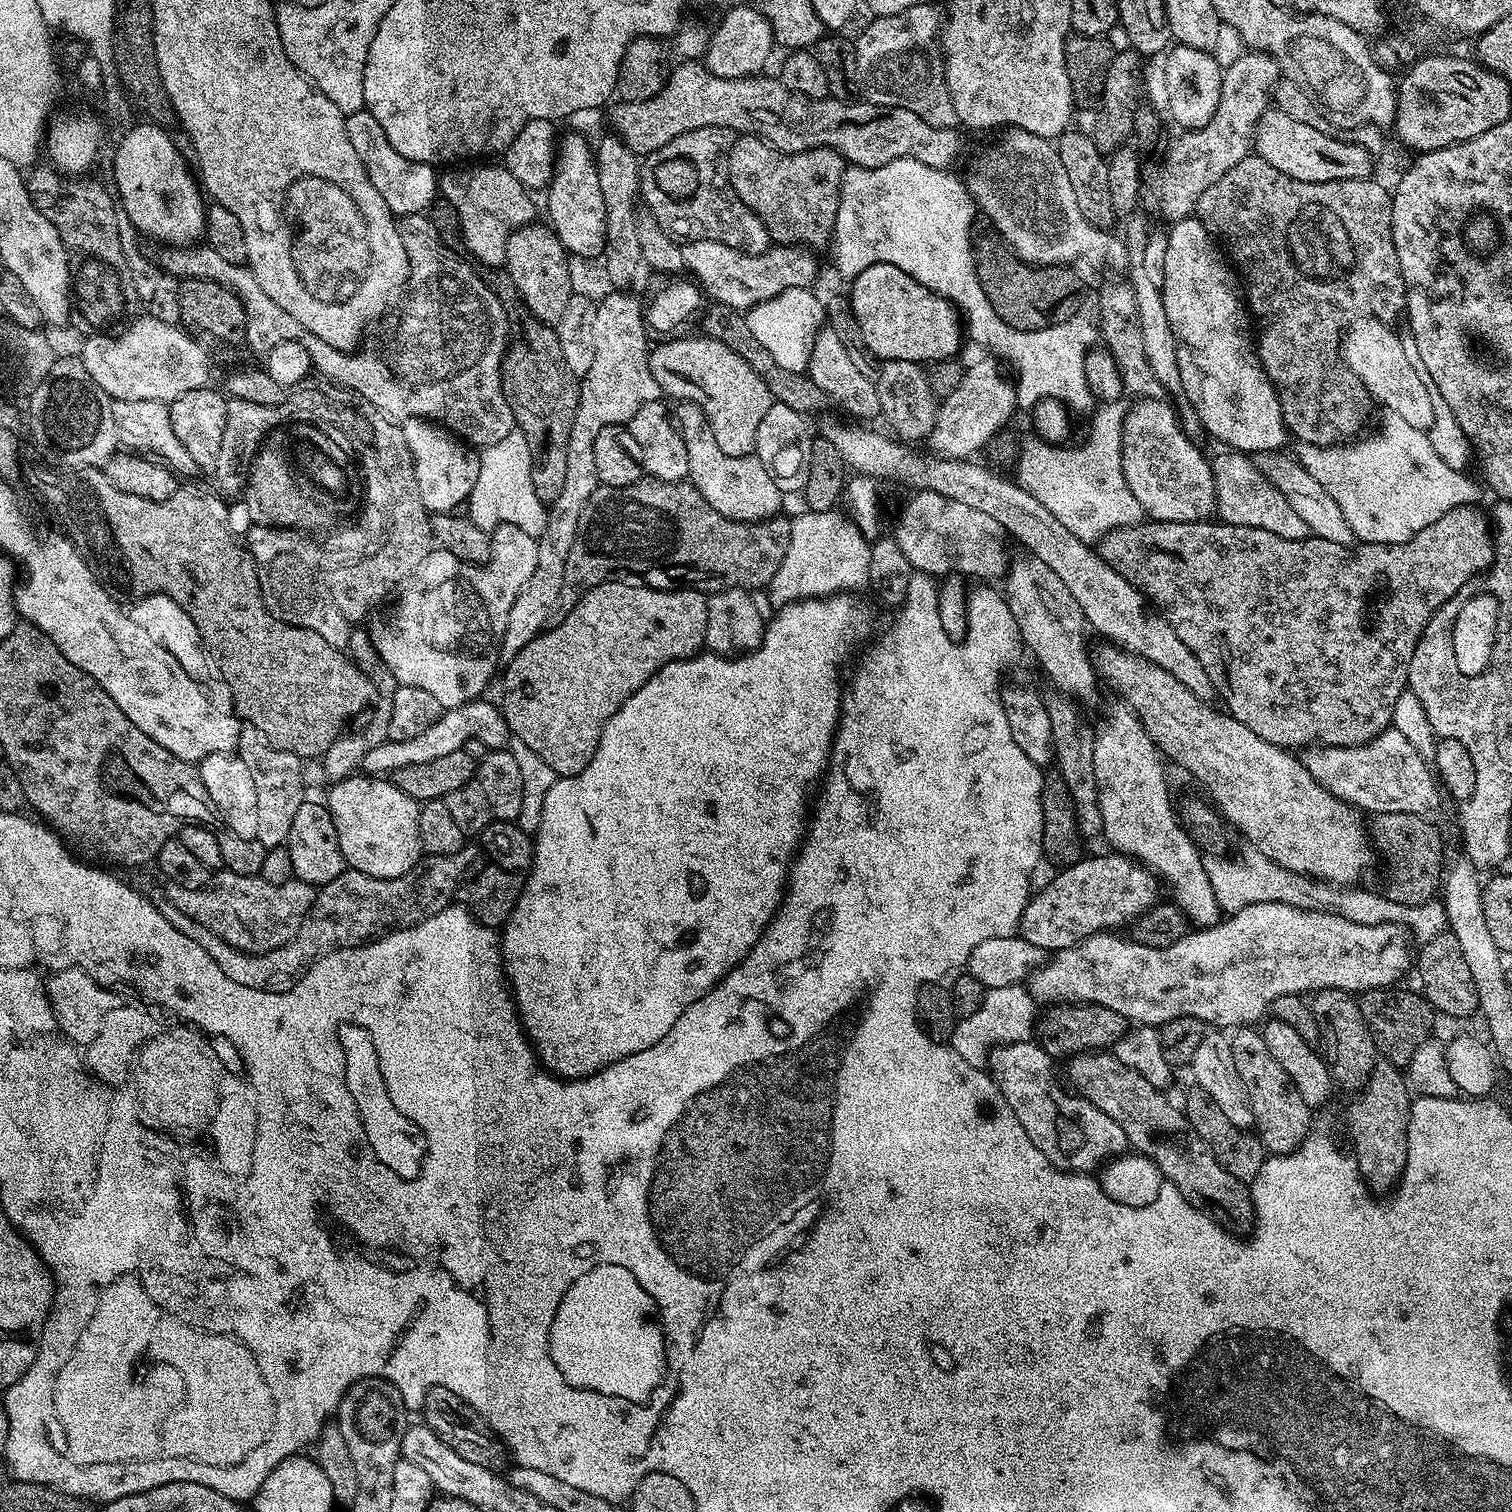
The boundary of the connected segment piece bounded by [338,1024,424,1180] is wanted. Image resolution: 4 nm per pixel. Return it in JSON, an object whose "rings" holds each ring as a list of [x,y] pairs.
{"rings":[[[342,1024],[338,1033],[344,1063],[342,1075],[346,1086],[350,1090],[350,1098],[358,1106],[358,1114],[362,1118],[362,1126],[366,1130],[366,1138],[370,1150],[374,1150],[374,1158],[398,1174],[398,1178],[414,1178],[422,1170],[424,1161],[424,1135],[418,1125],[394,1102],[390,1102],[390,1094],[386,1082],[382,1078],[382,1070],[378,1062],[376,1047],[372,1044],[370,1034],[365,1028],[359,1028],[357,1024]]]}

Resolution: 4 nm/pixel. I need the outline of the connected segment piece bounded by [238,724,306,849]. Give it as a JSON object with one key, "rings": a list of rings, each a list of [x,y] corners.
{"rings":[[[244,724],[241,727],[238,754],[242,762],[250,766],[250,775],[254,778],[254,791],[258,793],[258,834],[255,840],[262,842],[266,849],[287,845],[294,814],[298,814],[298,806],[302,806],[306,799],[301,757],[275,748],[265,736],[257,733],[253,724]]]}

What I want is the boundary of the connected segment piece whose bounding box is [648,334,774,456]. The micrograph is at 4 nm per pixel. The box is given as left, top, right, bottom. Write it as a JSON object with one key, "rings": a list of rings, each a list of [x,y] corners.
{"rings":[[[703,334],[697,336],[657,343],[648,354],[650,372],[665,397],[673,396],[676,402],[693,400],[700,405],[708,415],[714,442],[718,442],[722,454],[751,456],[756,450],[758,426],[774,402],[770,390],[728,344]]]}

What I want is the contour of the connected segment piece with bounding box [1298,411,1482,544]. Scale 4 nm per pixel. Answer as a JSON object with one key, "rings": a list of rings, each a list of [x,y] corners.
{"rings":[[[1385,411],[1383,415],[1377,436],[1365,435],[1326,448],[1316,444],[1300,444],[1298,448],[1301,466],[1338,502],[1357,541],[1401,544],[1450,510],[1481,503],[1481,488],[1444,460],[1427,431],[1410,426],[1399,414]]]}

